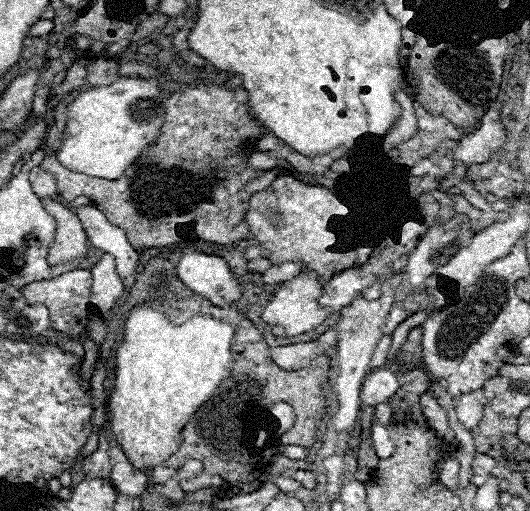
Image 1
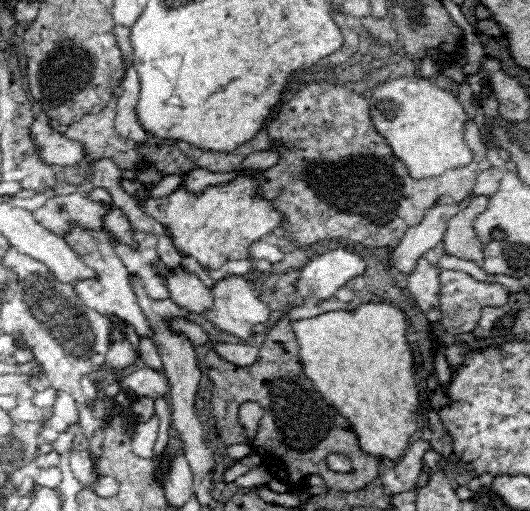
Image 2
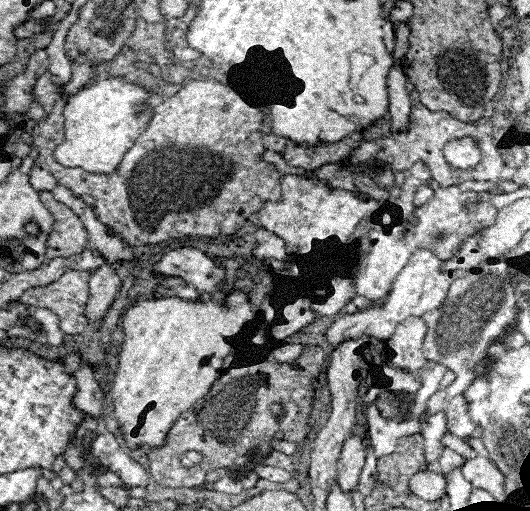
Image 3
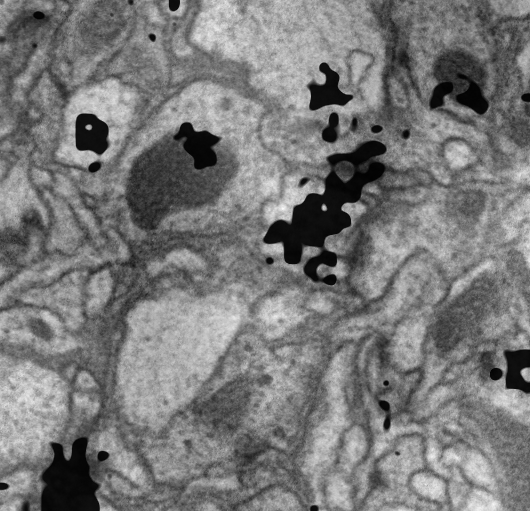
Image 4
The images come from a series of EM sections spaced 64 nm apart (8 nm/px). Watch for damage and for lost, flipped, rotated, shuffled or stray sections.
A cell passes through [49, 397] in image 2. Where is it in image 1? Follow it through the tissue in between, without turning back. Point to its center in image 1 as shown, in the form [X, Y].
[513, 403]

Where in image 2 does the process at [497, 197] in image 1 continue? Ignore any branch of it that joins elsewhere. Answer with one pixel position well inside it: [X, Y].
[41, 177]

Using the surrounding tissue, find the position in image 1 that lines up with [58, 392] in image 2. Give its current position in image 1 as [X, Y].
[471, 392]

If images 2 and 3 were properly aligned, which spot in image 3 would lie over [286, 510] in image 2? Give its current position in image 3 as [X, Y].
[243, 510]

